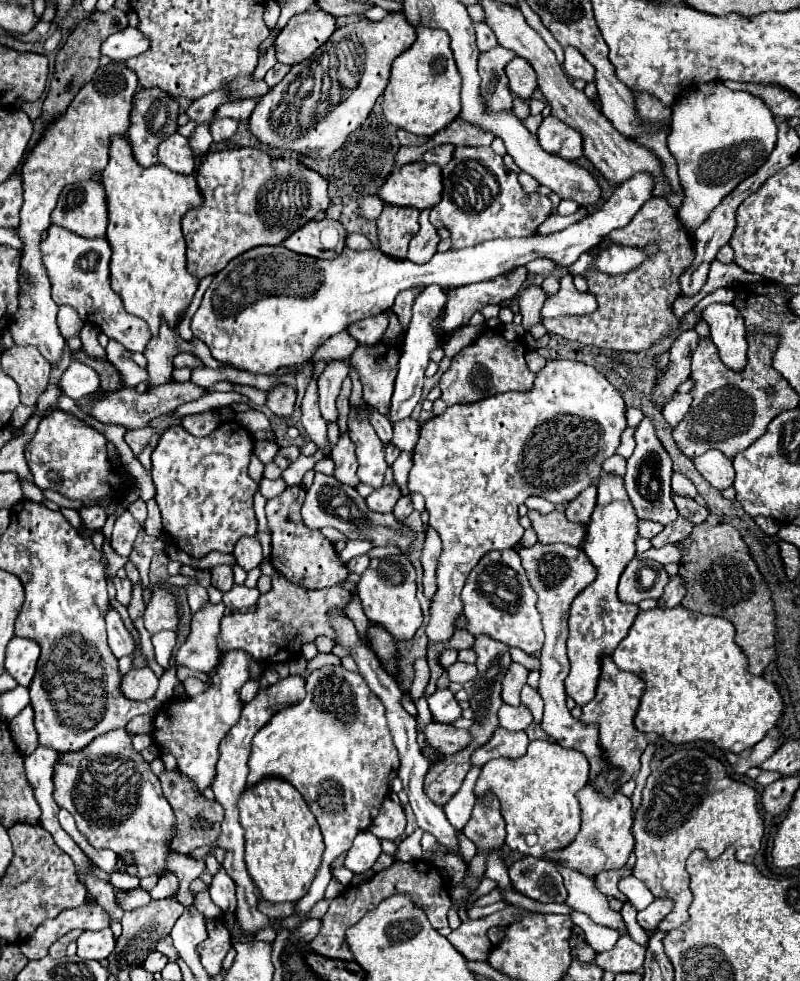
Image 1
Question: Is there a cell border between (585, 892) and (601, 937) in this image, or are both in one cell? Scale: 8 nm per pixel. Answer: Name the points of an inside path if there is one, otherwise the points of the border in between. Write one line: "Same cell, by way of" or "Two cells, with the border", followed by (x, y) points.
Two cells, with the border (572, 910), (588, 915), (589, 919), (591, 919), (591, 921), (594, 921), (597, 925), (614, 929), (615, 931), (618, 931), (620, 935)

